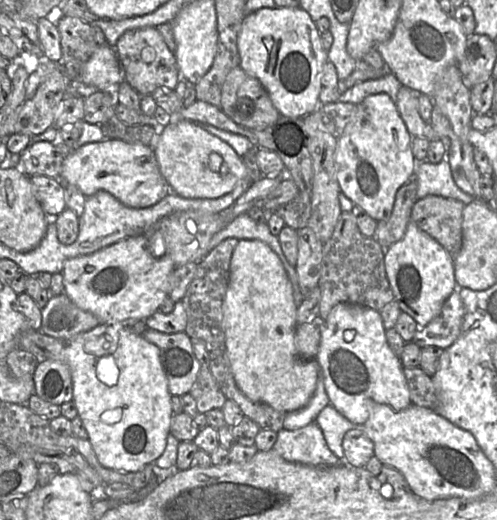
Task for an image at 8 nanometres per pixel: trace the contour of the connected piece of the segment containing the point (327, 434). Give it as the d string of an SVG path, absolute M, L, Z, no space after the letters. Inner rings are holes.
M331 404L321 410L315 422L321 429L328 448L336 457L343 460L343 437L347 431L355 428L354 424L345 418Z

